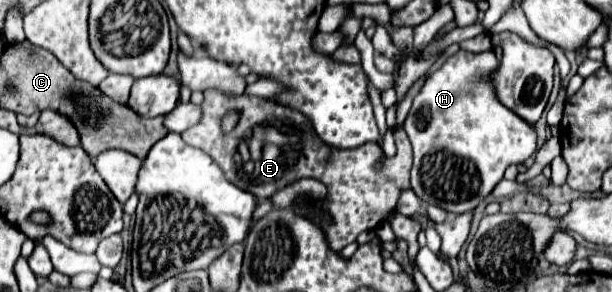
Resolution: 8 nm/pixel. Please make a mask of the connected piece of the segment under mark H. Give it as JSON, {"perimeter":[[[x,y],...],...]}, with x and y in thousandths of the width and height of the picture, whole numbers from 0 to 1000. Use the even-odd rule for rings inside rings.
{"perimeter":[[[750,171],[698,267],[688,315],[675,336],[675,363],[658,438],[675,493],[672,644],[694,699],[717,705],[737,733],[766,726],[802,664],[832,568],[855,562],[874,521],[877,466],[871,432],[858,425],[832,370],[815,356],[802,288],[796,281],[796,253],[812,226],[815,205],[802,171],[783,185]]]}

